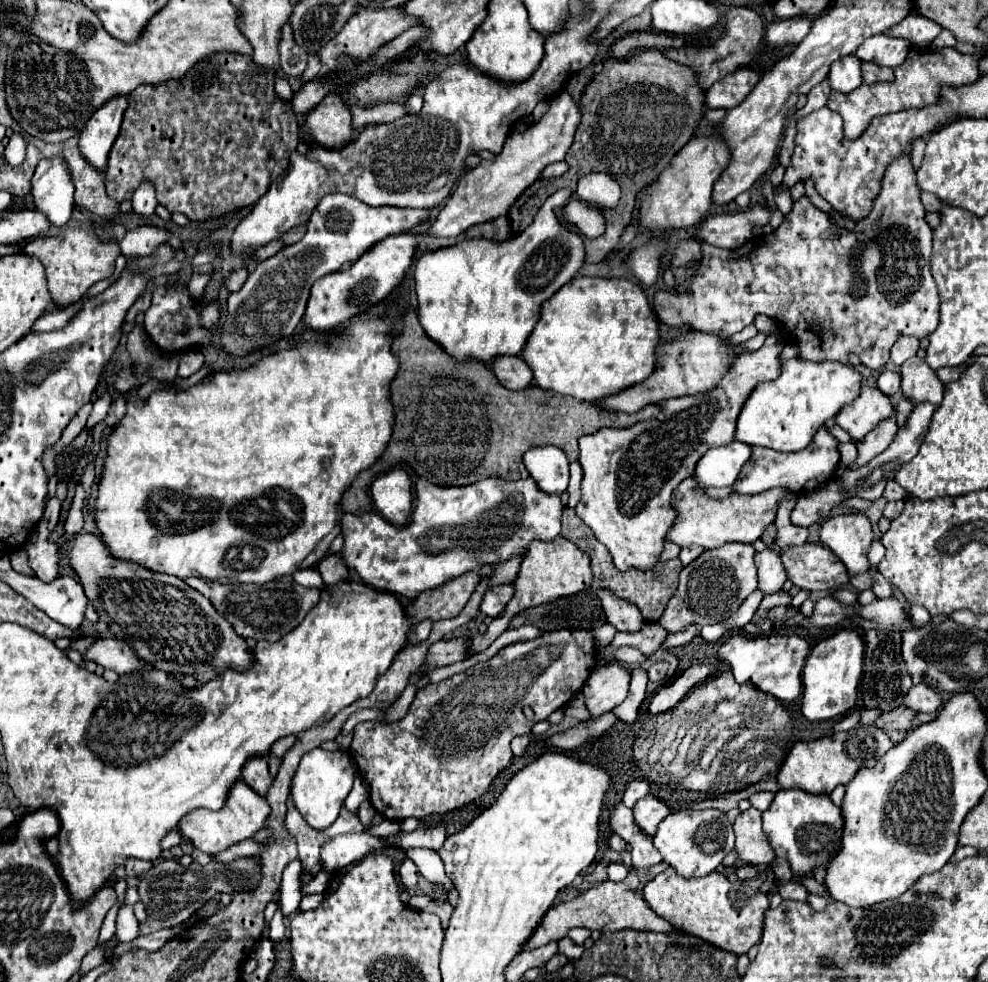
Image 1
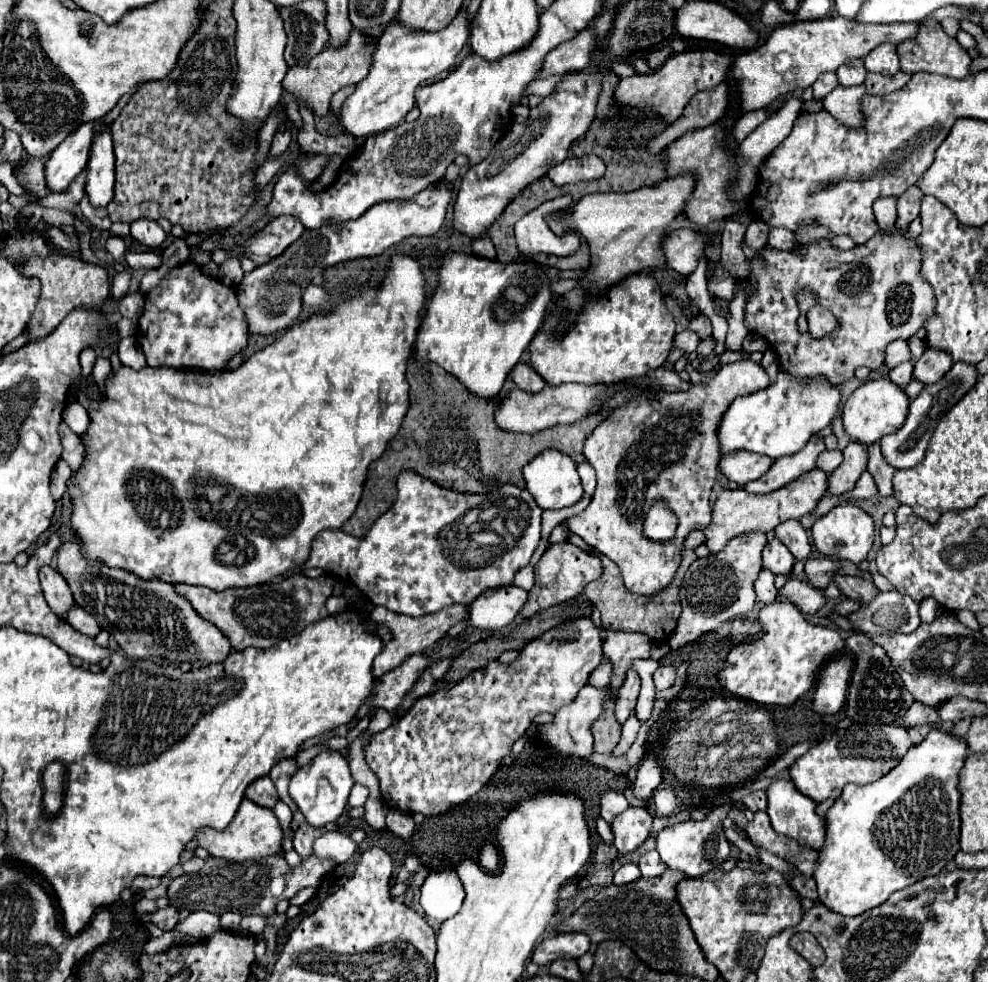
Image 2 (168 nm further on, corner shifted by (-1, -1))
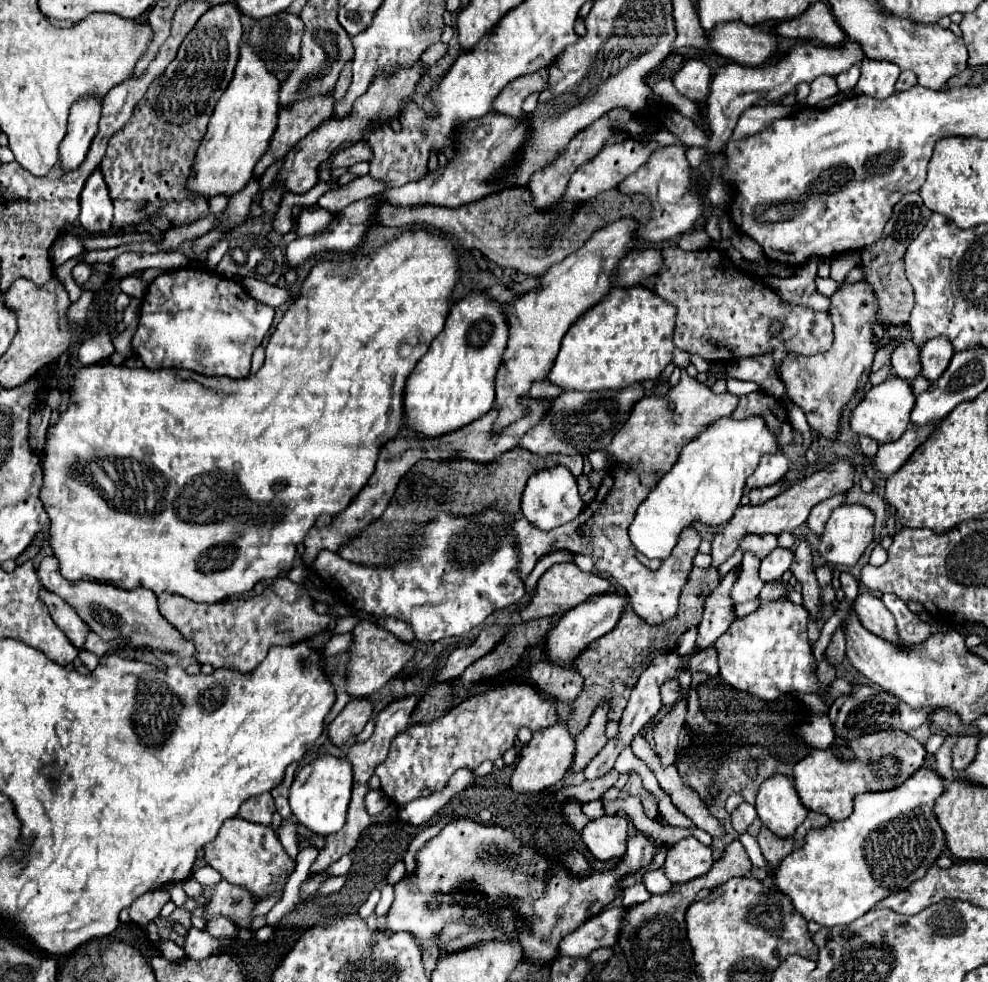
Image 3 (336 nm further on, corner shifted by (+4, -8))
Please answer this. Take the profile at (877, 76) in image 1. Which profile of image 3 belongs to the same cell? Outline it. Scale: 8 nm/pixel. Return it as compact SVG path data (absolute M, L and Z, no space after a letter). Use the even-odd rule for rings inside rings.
M903 71L895 83L895 91L907 91L917 85L917 75L913 71Z

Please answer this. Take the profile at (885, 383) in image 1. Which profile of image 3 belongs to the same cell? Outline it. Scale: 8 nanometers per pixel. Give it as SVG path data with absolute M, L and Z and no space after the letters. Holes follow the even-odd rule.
M901 329L901 337L905 339L903 345L895 347L893 357L891 357L891 365L893 365L893 375L905 379L905 381L913 381L919 371L921 371L921 363L919 363L919 347L913 345L911 335L907 329Z

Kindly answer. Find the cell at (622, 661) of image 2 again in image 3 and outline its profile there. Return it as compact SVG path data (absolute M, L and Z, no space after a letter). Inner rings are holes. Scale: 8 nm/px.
M603 701L599 709L591 715L589 725L575 737L577 749L575 749L575 763L573 769L585 769L585 765L601 751L601 747L607 743L605 737L605 723L607 723L607 713L609 713L611 703Z

